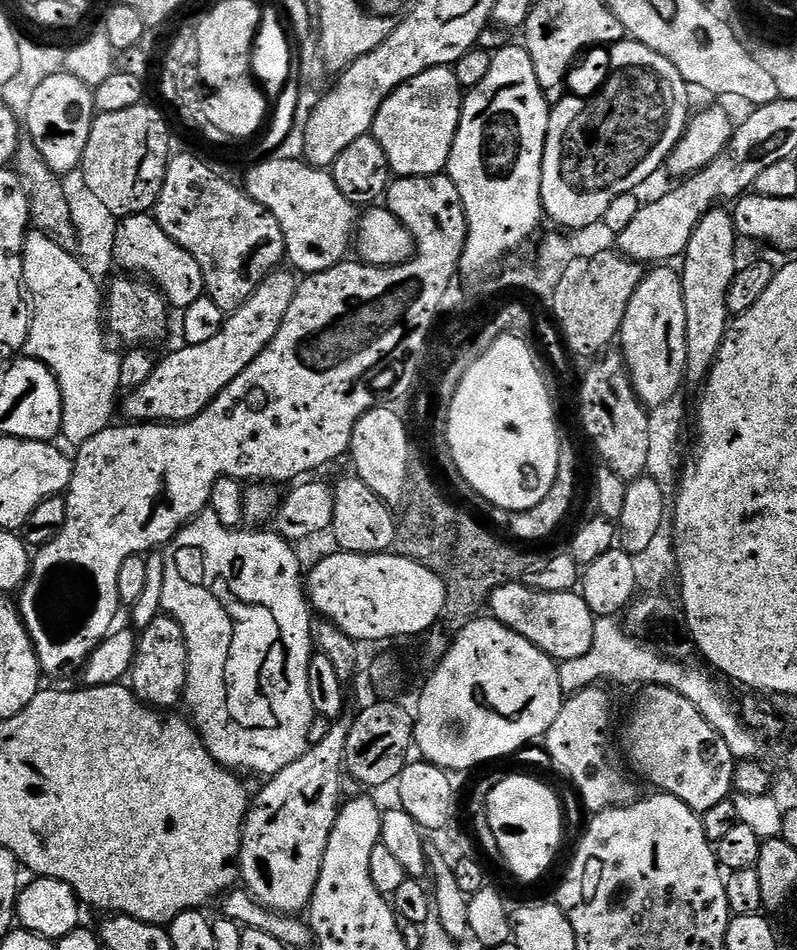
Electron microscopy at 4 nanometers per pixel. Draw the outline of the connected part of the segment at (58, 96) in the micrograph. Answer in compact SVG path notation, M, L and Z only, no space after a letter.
M66 70L58 71L35 85L28 100L28 113L22 116L26 136L32 140L50 170L65 174L84 163L86 142L90 142L92 122L96 119L96 97L93 89Z

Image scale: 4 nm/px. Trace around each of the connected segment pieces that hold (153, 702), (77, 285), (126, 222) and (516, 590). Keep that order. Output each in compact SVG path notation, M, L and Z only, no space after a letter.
M161 614L138 636L138 655L130 673L130 687L139 700L161 710L172 710L184 698L188 681L188 647L184 631L171 614Z
M29 231L24 244L24 278L27 291L30 293L30 315L32 328L28 331L26 352L33 360L41 360L56 376L58 386L62 390L64 403L63 435L76 440L77 445L90 442L94 434L102 434L102 430L110 427L108 420L112 411L117 411L120 386L121 353L108 348L104 341L106 336L106 312L102 307L102 288L98 280L91 277L83 263L75 255L62 250L58 241L46 237L43 233Z
M155 215L126 216L119 221L116 231L115 263L125 268L125 273L139 274L155 284L164 293L165 300L173 309L183 310L190 306L190 302L198 302L200 296L205 295L202 266L194 262L194 258L182 246L178 246L162 230Z
M527 582L507 584L494 590L490 612L499 624L505 624L509 630L526 638L557 662L582 658L582 654L586 654L594 642L597 617L592 615L583 595L576 590L546 592L543 588L530 587Z

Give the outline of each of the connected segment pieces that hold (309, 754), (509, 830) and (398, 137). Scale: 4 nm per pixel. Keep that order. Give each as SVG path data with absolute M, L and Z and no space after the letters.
M345 714L331 725L332 728L320 741L309 747L298 762L271 777L260 797L255 797L244 826L244 838L238 857L238 876L244 879L243 887L256 901L275 912L300 914L311 905L314 888L318 886L318 874L322 870L322 858L330 842L334 822L342 807L340 781L346 765L346 738L350 738L353 717Z
M508 776L497 779L494 790L488 795L488 817L490 830L498 838L498 850L502 860L520 880L540 880L548 872L548 867L556 860L556 851L564 840L564 816L560 813L560 800L540 780L532 776Z
M451 67L426 70L388 95L372 124L371 135L386 150L386 158L397 177L438 176L447 169L461 107L462 89Z

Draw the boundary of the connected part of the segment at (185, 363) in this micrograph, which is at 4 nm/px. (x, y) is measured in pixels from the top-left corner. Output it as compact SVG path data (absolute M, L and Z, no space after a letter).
M277 270L268 276L263 284L258 286L256 293L237 312L231 313L225 319L222 330L218 330L218 335L210 338L210 342L202 342L202 346L184 344L177 352L170 353L165 360L161 359L150 374L150 378L146 378L142 386L131 389L125 395L128 396L125 400L123 397L122 412L124 408L125 414L128 415L127 419L137 424L187 424L189 420L202 414L214 402L214 398L218 398L222 390L226 390L226 386L230 386L230 382L234 382L234 378L238 378L238 374L242 374L242 370L246 370L246 366L250 366L254 358L258 358L258 354L262 354L262 350L270 346L270 342L278 334L294 302L298 287L297 277L291 271L288 271L289 273L284 271Z

